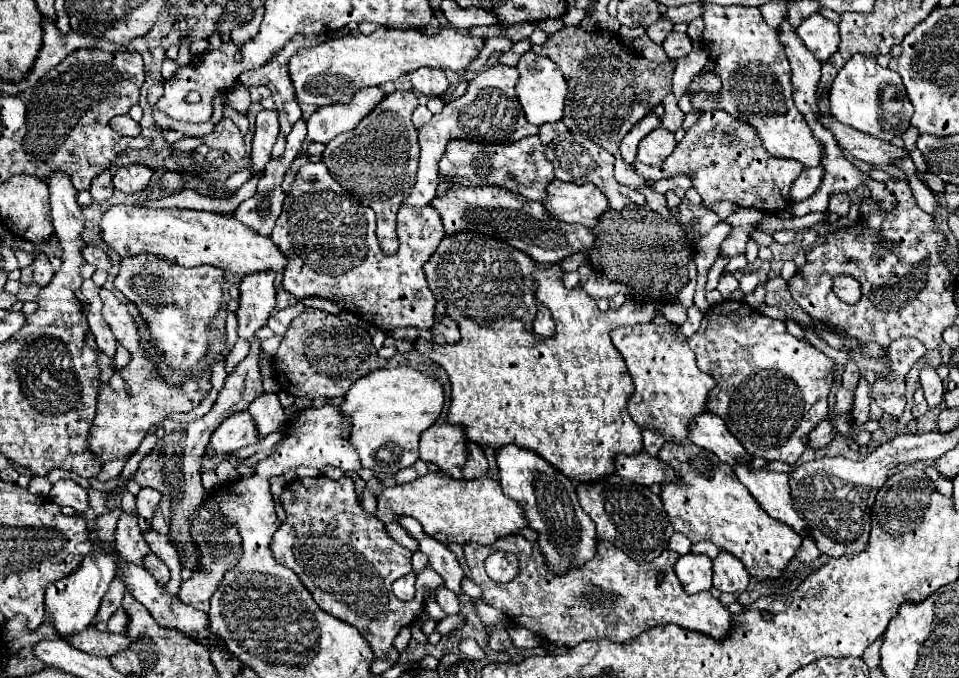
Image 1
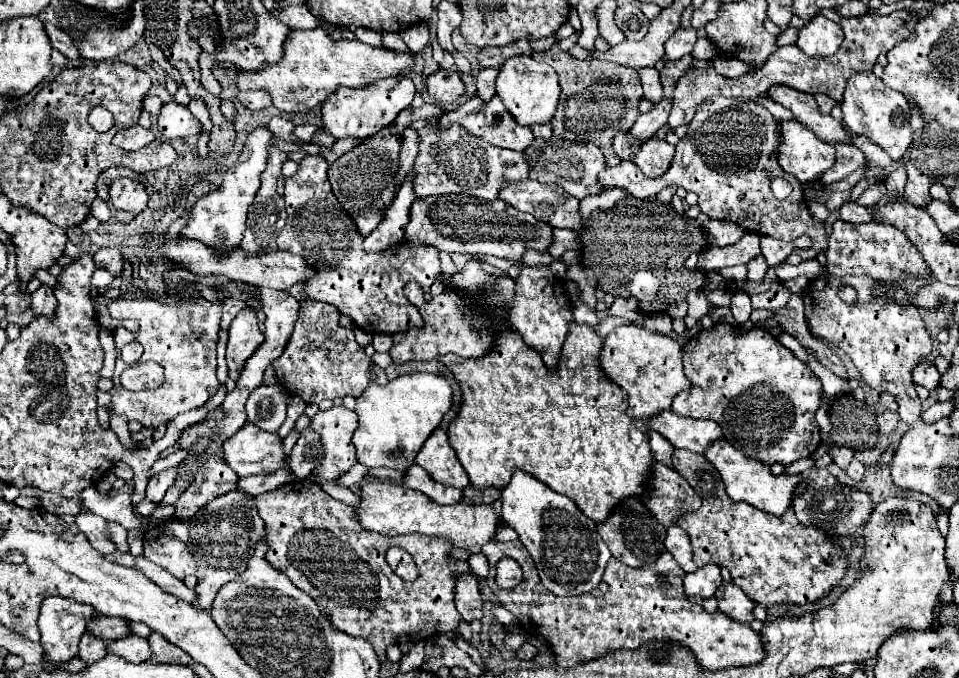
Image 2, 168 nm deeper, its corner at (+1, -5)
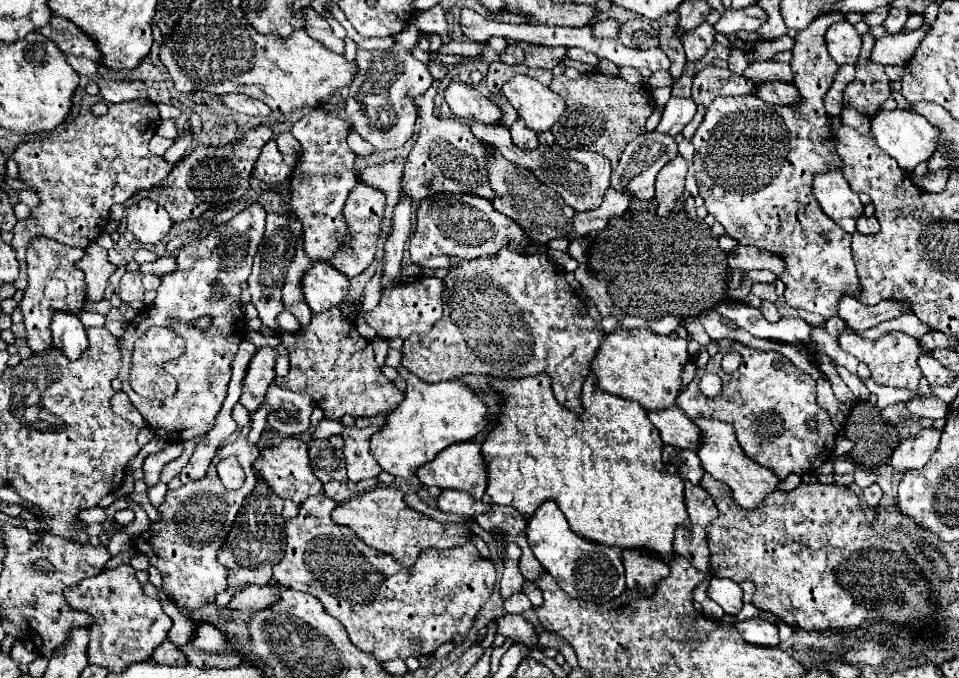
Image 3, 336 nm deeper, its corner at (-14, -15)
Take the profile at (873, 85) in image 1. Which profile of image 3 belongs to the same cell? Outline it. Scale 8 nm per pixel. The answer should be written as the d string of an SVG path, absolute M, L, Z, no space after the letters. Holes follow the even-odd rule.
M895 107L893 111L889 109L879 109L873 117L871 117L871 135L875 139L875 143L887 151L905 173L911 173L915 169L915 165L919 165L921 161L927 161L931 157L931 153L935 151L935 143L937 143L937 135L939 131L919 113L913 113L909 109L901 109Z

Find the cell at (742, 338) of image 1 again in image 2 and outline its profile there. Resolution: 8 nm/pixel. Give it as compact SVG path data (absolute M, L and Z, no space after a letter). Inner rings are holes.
M716 323L712 329L698 333L682 347L684 375L690 381L690 389L678 393L672 401L672 411L692 419L712 419L722 427L730 445L744 451L748 457L760 459L766 465L780 463L788 467L794 461L810 457L820 445L820 427L816 423L816 411L820 407L822 383L810 371L808 365L798 361L786 347L782 347L766 331L752 327L740 335L726 323Z

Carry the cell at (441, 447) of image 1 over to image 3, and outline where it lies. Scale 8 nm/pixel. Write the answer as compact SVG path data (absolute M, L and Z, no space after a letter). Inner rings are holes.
M465 441L465 443L453 443L447 447L447 451L441 451L427 467L419 467L419 481L423 485L435 485L441 489L457 489L465 491L475 499L481 499L487 487L487 471L485 461L481 457L481 445L477 441Z

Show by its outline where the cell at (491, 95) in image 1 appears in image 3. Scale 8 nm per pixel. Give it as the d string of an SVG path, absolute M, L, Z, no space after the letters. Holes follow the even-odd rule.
M517 119L517 121L509 127L509 131L511 131L513 143L515 143L519 149L523 149L523 151L533 151L535 147L539 147L537 133L531 131L531 129L527 129L525 123L523 123L523 119Z

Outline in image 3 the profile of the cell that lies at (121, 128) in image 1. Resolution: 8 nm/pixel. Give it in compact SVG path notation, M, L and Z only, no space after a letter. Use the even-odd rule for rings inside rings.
M153 135L153 139L149 141L149 151L151 151L153 155L163 155L171 145L173 145L171 139L165 139L165 137L159 137L159 135Z

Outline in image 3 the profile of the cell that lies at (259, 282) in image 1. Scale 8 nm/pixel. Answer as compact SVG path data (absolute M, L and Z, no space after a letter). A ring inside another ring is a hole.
M267 345L257 347L257 353L247 367L247 375L243 379L243 395L239 399L249 411L259 409L259 405L263 403L267 387L275 379L277 357L279 357L277 349L267 347Z

